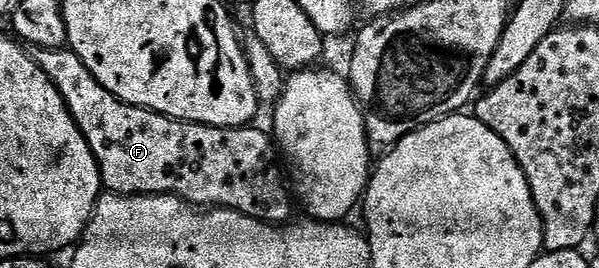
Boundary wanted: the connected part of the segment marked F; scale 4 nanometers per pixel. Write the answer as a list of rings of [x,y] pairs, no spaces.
[[[68,47],[34,48],[31,56],[33,62],[51,79],[51,83],[55,83],[59,95],[63,95],[79,131],[83,131],[95,155],[102,186],[108,192],[119,193],[123,197],[179,197],[194,207],[233,209],[236,213],[270,223],[285,223],[292,218],[289,217],[293,213],[293,205],[289,202],[291,189],[282,166],[277,166],[279,153],[274,138],[268,132],[265,134],[263,130],[254,127],[216,129],[210,125],[195,125],[192,121],[176,121],[174,117],[165,117],[162,113],[138,105],[128,105],[126,101],[111,95],[111,91],[107,91],[107,87],[103,87],[99,79],[91,75],[91,71],[87,71],[79,55],[75,55]]]

